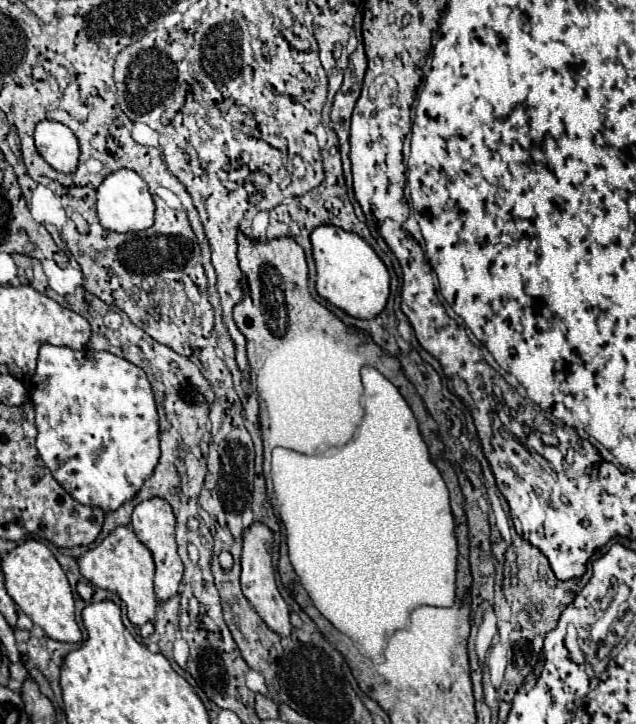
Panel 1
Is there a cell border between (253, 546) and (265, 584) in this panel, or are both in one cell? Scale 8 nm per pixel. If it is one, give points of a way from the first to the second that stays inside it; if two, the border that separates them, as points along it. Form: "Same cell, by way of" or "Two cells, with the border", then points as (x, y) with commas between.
Same cell, by way of (258, 566)

